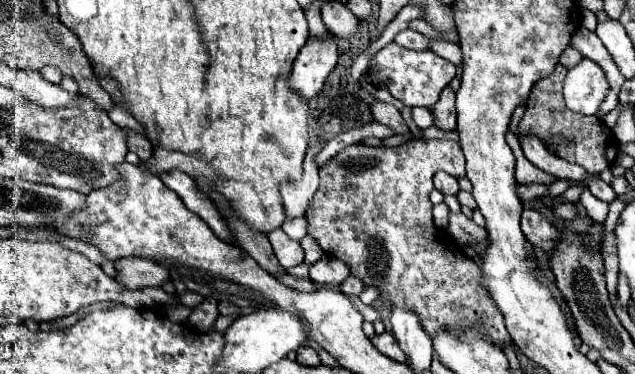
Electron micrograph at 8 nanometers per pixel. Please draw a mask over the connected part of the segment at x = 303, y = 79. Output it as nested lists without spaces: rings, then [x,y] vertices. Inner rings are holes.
[[[331,32],[321,38],[309,38],[301,48],[297,62],[293,64],[293,74],[289,84],[303,98],[311,100],[317,96],[325,84],[325,78],[337,64],[337,40]]]

